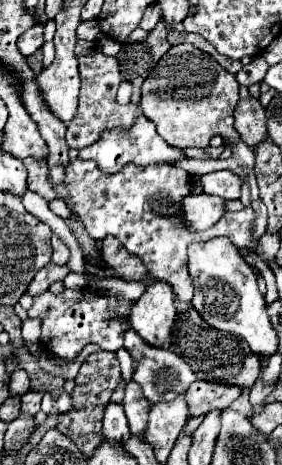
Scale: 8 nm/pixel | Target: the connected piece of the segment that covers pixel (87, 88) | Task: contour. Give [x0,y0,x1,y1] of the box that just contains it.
[66,41,138,147]

